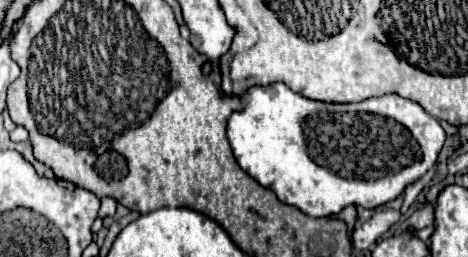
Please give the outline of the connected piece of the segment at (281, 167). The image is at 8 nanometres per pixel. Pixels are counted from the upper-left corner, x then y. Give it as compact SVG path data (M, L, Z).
M269 84L247 88L241 94L241 100L245 102L243 110L233 112L227 122L227 138L237 164L261 186L271 188L281 202L297 206L307 216L315 218L337 214L349 204L375 208L395 200L407 184L419 180L429 168L433 168L437 152L445 142L445 132L439 120L429 116L417 102L405 100L397 94L369 98L355 104L335 104L309 100L295 94L285 84Z

